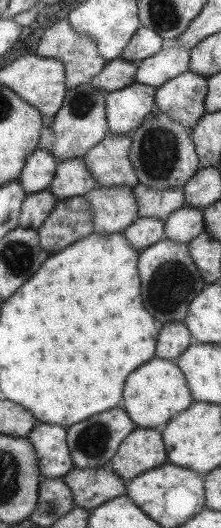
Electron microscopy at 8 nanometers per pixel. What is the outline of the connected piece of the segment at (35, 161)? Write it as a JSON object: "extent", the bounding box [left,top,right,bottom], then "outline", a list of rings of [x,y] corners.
{"extent":[17,148,57,194],"outline":[[[43,148],[35,149],[27,156],[21,168],[17,179],[19,186],[26,194],[47,190],[53,179],[56,165],[57,161],[51,157],[51,152]]]}

